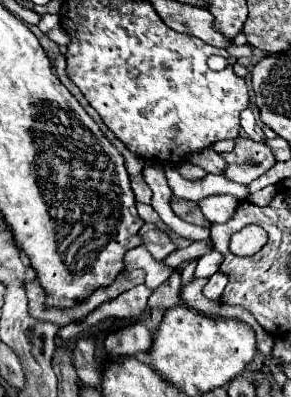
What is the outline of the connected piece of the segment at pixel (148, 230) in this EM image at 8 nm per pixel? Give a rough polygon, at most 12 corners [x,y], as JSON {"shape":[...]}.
{"shape":[[145,224],[139,234],[155,260],[177,250],[157,226]]}

